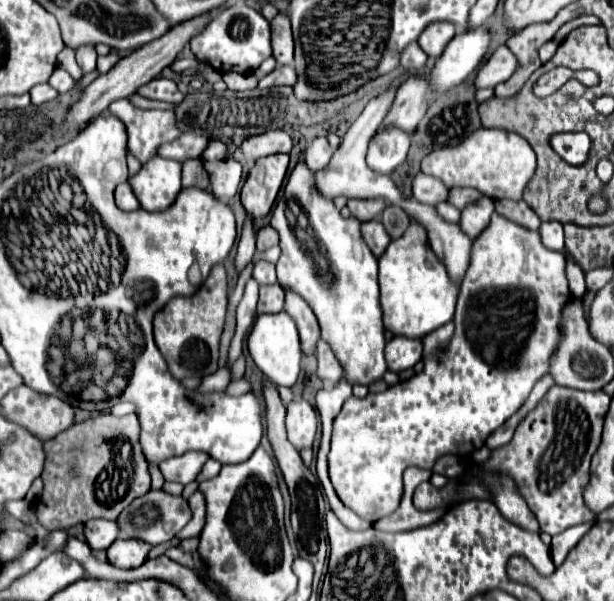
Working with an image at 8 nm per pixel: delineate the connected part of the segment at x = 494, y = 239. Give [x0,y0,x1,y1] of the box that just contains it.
[328,213,572,523]

